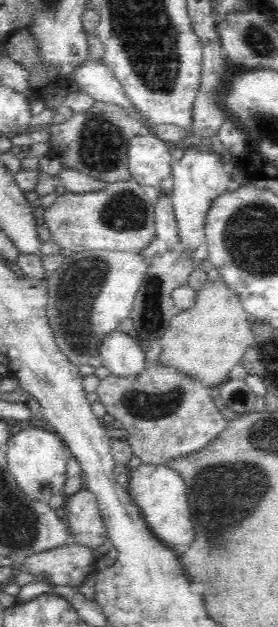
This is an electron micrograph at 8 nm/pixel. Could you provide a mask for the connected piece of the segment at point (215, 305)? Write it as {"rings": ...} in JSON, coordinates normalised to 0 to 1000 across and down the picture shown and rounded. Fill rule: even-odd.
{"rings":[[[795,443],[770,451],[745,447],[709,464],[694,488],[633,501],[568,542],[579,550],[568,576],[590,585],[626,585],[698,606],[719,606],[755,620],[788,617],[820,608],[835,587],[863,579],[914,544],[888,504],[856,469],[824,461]]]}

